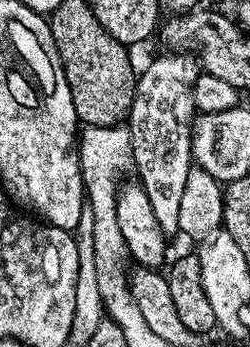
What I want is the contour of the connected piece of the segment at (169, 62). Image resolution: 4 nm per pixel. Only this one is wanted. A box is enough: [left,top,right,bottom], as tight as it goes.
[126,52,202,238]

